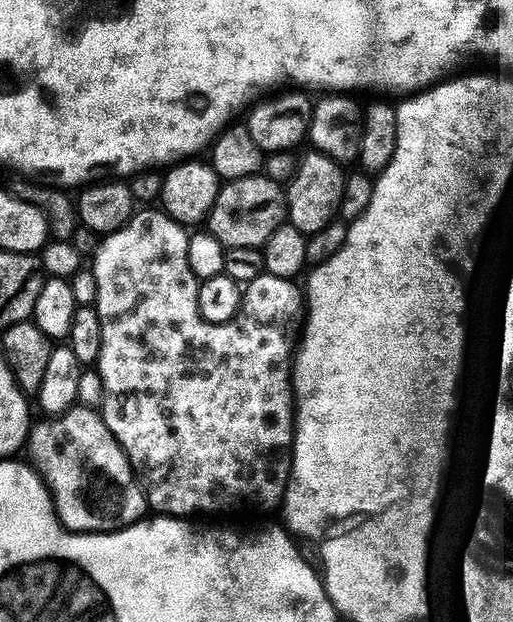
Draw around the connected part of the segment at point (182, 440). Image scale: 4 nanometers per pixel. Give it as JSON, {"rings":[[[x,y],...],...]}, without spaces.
{"rings":[[[141,207],[133,218],[113,233],[106,233],[98,240],[96,252],[91,257],[91,268],[95,275],[97,298],[95,308],[101,324],[101,342],[95,368],[103,379],[105,396],[99,412],[111,435],[129,456],[129,464],[145,491],[145,499],[150,510],[167,517],[192,518],[192,513],[241,513],[244,509],[258,509],[265,513],[282,504],[285,482],[289,480],[289,466],[293,464],[293,418],[295,398],[291,370],[295,356],[295,342],[299,337],[299,326],[303,321],[303,293],[293,286],[288,277],[276,277],[261,273],[255,279],[244,282],[241,306],[237,314],[223,323],[211,323],[197,312],[197,286],[199,279],[187,263],[187,243],[189,233],[174,217],[157,207]]]}

